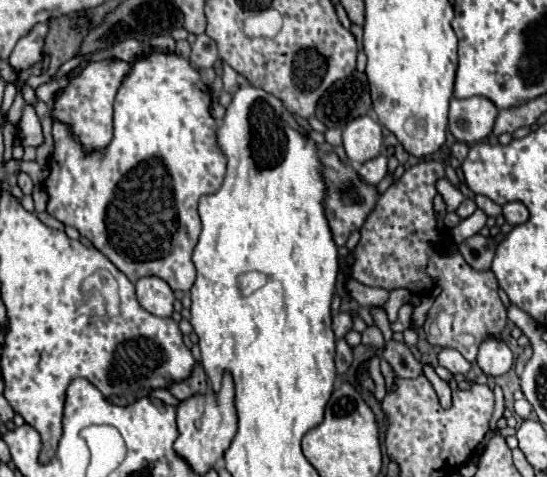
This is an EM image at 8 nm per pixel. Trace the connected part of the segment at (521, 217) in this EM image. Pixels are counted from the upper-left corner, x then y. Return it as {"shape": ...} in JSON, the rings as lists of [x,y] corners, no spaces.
{"shape":[[[506,203],[502,209],[504,209],[504,217],[506,217],[508,225],[512,225],[512,227],[526,223],[528,217],[530,217],[528,209],[522,203]]]}

